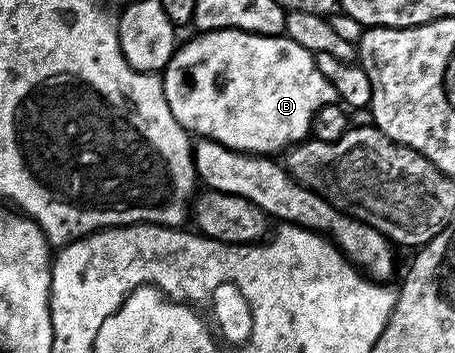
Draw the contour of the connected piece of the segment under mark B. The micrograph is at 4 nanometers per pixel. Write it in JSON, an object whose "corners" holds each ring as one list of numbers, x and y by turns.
{"corners":[[215,29,212,33,200,33,192,36,196,37,190,38,185,45,183,42,177,48,175,55,170,59,170,63,162,71,162,76,164,78,166,103,170,103,170,111,174,111,174,119,178,119,181,127,197,138,217,141,226,147,237,149,239,153,276,155,276,152,279,154,281,151,287,150,291,146,299,145,301,141,305,140,312,132,312,116,323,105,331,105,337,100,334,87,330,87,330,83,326,83,326,75,322,75,322,71,318,71,314,54,306,51,306,47,298,47,298,43,294,43,286,35,267,37,257,33,243,33,241,29]]}

